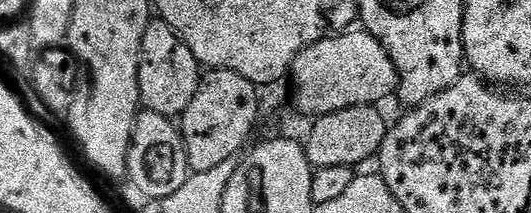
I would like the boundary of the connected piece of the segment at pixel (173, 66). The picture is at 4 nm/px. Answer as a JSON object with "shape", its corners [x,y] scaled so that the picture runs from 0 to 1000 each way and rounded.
{"shape":[[[282,99],[269,169],[262,263],[262,432],[266,498],[284,526],[331,559],[367,469],[367,432],[382,362],[382,315],[367,282],[360,225],[311,103]]]}

